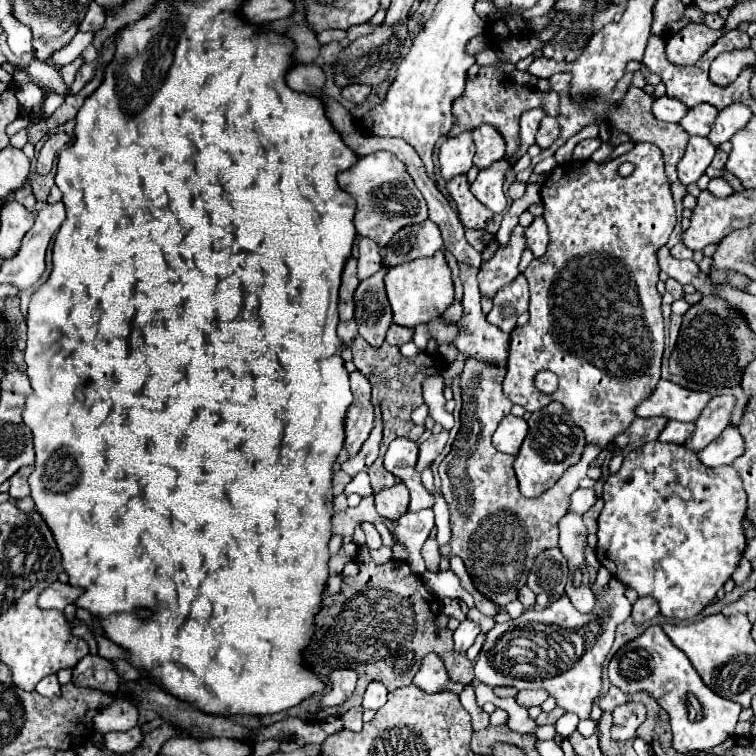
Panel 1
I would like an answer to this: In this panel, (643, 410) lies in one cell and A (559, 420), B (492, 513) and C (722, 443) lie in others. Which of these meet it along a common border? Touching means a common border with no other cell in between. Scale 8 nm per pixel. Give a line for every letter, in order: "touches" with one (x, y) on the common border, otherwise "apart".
A: apart
B: apart
C: apart

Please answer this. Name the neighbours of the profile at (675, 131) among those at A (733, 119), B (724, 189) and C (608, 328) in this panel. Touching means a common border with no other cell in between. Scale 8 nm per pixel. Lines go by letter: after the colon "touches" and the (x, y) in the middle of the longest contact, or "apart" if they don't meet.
A: apart
B: apart
C: touches (662, 157)

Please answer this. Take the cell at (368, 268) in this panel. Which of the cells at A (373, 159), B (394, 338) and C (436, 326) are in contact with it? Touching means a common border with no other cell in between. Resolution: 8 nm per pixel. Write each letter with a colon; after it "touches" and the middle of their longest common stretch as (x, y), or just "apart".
A: touches (371, 238)
B: apart
C: apart

